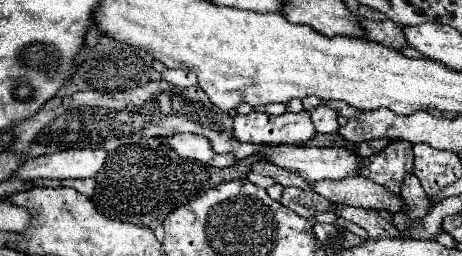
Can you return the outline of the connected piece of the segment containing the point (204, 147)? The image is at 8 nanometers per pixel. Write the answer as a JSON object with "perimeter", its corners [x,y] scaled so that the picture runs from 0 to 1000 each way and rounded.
{"perimeter":[[[374,523],[357,531],[357,547],[392,617],[413,617],[448,641],[465,609],[448,539],[431,523]]]}

